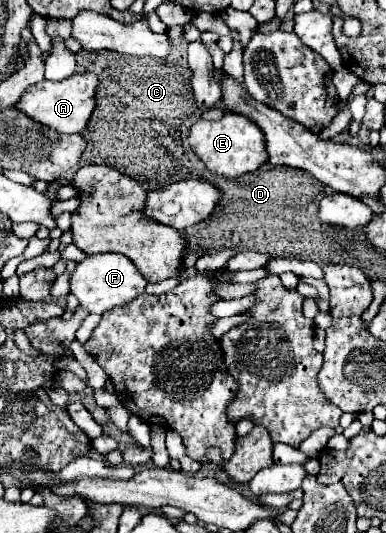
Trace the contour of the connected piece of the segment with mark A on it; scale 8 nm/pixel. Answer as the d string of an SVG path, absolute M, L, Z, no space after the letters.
M92 73L72 75L64 81L40 81L24 91L16 107L20 107L20 111L24 111L24 115L28 115L30 119L36 119L36 123L44 123L46 127L52 127L62 133L80 133L84 131L94 109L96 85L98 77Z

